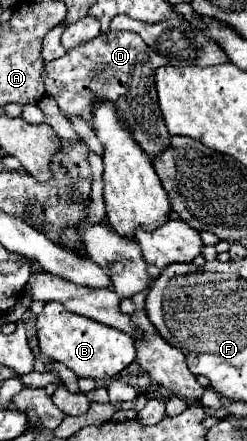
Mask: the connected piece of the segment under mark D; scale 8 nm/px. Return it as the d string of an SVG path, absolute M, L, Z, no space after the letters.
M121 30L105 32L95 40L69 50L63 58L45 64L45 94L57 102L63 116L79 116L89 126L93 126L93 106L97 102L113 102L119 122L131 130L135 142L153 160L171 144L171 134L167 132L155 94L155 70L163 64L167 64L167 60L153 52L139 34Z

